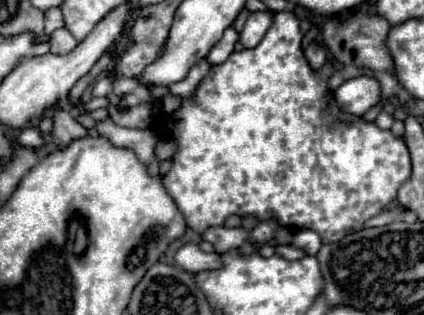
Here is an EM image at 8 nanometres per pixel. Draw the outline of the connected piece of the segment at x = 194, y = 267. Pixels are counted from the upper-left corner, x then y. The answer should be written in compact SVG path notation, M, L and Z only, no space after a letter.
M187 243L175 253L175 267L181 267L189 273L197 273L221 267L221 259L219 253L205 253L199 249L199 245Z

